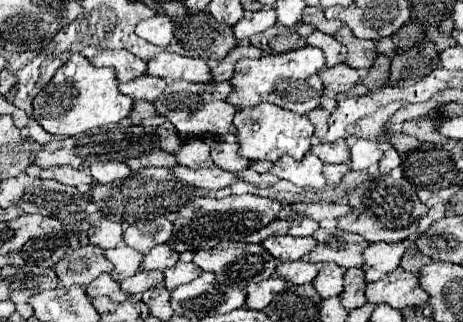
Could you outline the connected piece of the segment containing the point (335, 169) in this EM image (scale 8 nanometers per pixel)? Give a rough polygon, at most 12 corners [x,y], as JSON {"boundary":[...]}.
{"boundary":[[325,165],[323,175],[329,183],[339,183],[345,165]]}

